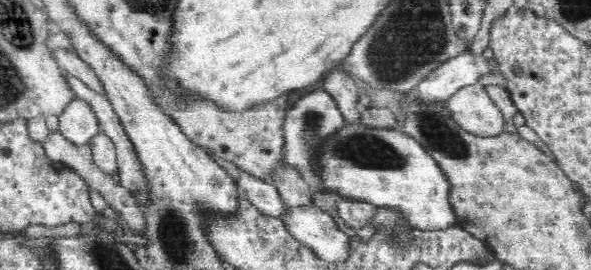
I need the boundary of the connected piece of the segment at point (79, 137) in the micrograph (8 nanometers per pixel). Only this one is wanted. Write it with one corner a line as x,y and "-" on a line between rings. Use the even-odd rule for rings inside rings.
80,97
71,99
58,115
58,129
73,143
87,144
100,129
92,104

